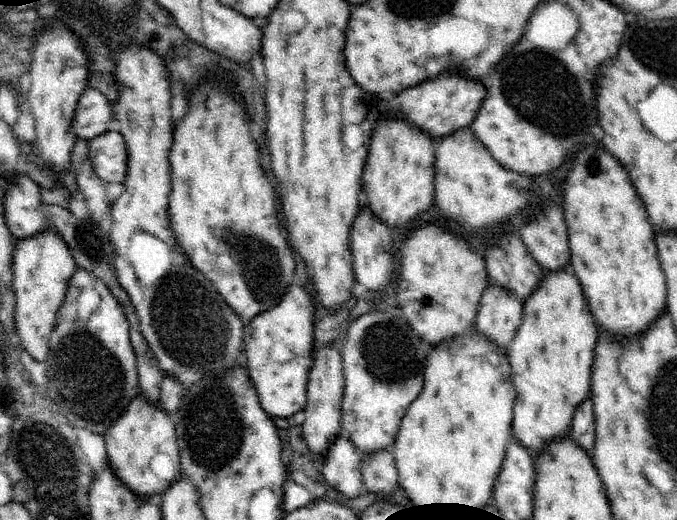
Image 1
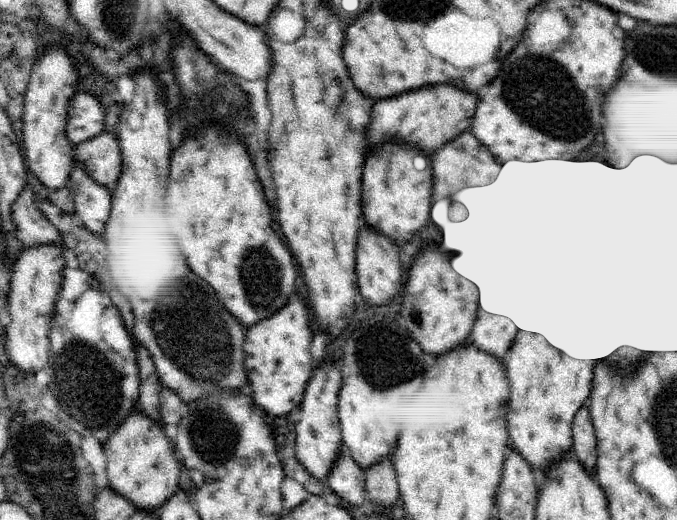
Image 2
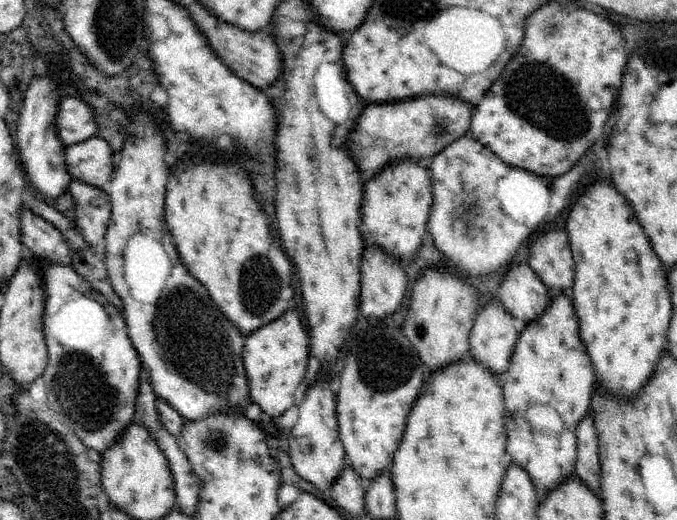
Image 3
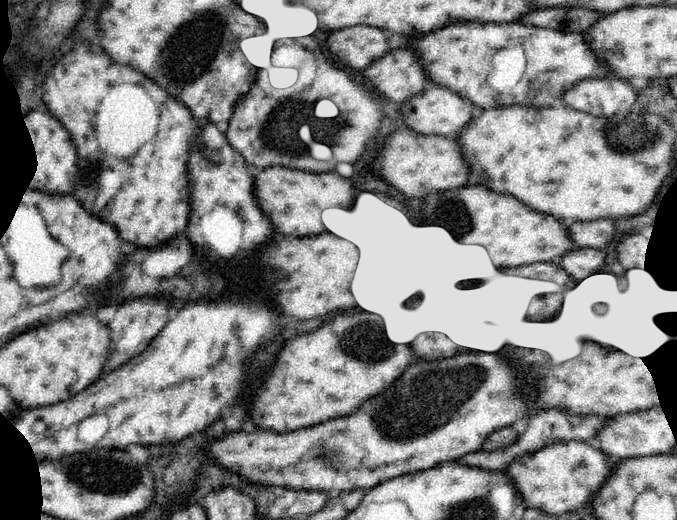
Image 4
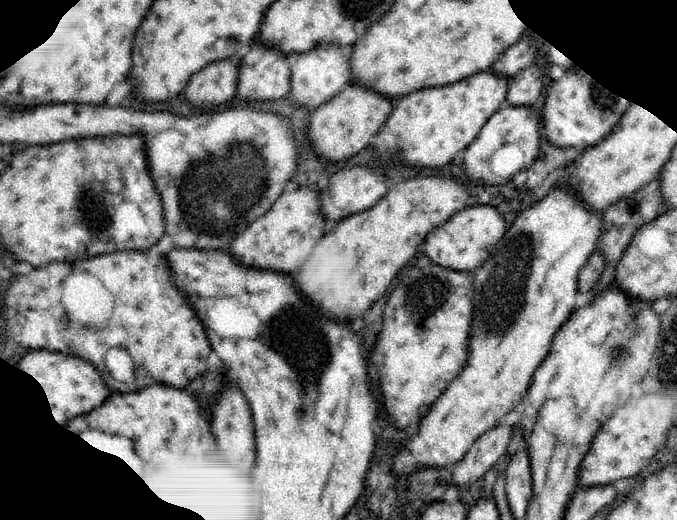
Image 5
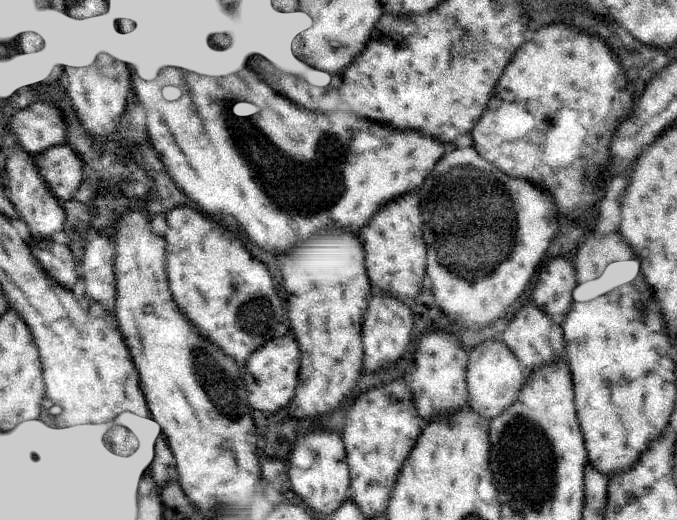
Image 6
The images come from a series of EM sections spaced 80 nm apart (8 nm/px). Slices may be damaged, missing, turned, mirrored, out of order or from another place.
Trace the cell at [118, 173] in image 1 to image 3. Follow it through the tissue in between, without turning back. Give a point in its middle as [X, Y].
[91, 162]

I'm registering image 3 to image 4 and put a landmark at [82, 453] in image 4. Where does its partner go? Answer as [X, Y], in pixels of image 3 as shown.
[133, 14]

